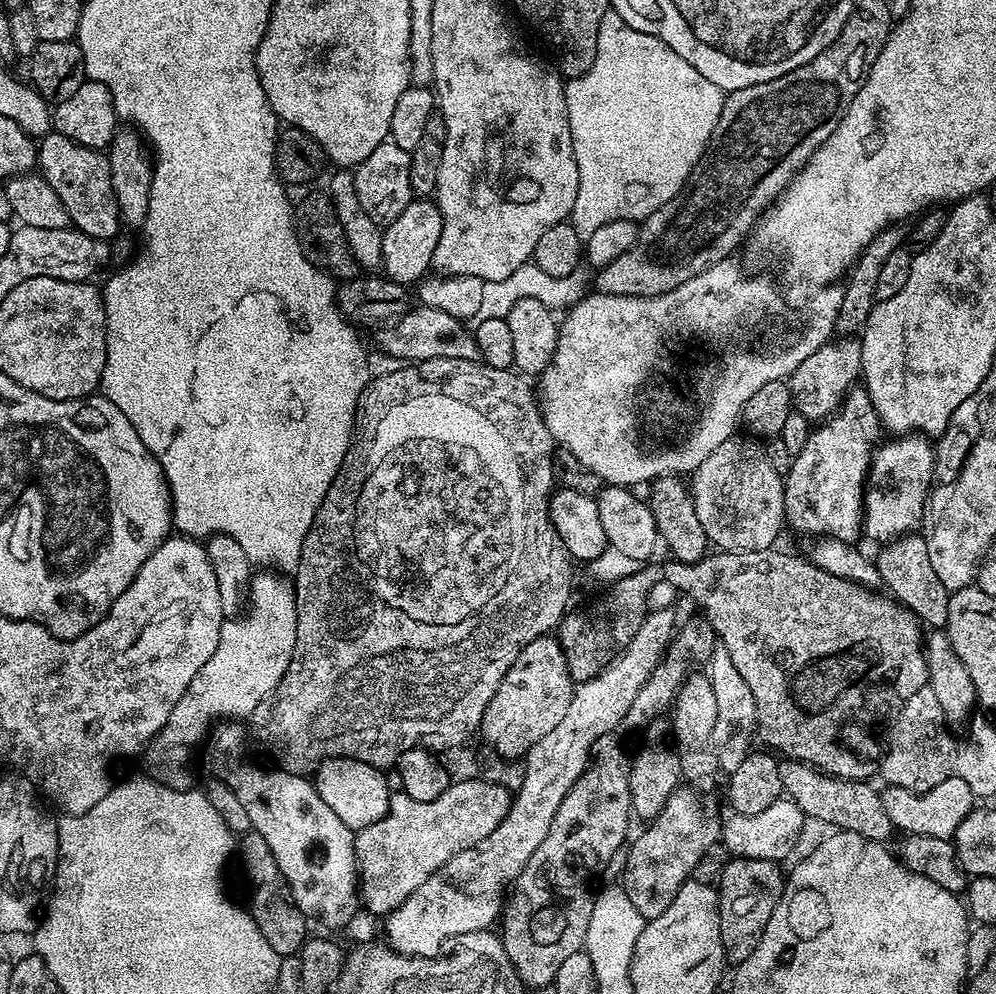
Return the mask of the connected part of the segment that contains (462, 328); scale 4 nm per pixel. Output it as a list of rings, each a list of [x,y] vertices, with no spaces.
[[[423,306],[409,307],[406,315],[383,325],[375,336],[381,350],[396,362],[423,362],[434,358],[476,360],[480,354],[473,329],[465,321]]]

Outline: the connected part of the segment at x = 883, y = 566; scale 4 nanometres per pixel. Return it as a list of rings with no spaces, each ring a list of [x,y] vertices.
[[[923,535],[902,536],[899,540],[881,548],[884,549],[874,556],[874,563],[880,572],[880,584],[888,587],[887,591],[915,614],[921,625],[932,630],[943,629],[948,622],[950,593],[946,586],[942,586],[942,582],[938,582],[938,574],[934,574],[934,565],[930,562],[930,550],[926,550]]]

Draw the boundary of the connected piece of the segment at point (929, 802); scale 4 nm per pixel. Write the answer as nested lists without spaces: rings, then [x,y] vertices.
[[[957,774],[946,778],[946,782],[938,782],[934,790],[926,790],[923,794],[911,792],[905,788],[886,787],[880,792],[882,806],[890,818],[893,829],[910,836],[928,834],[930,838],[946,838],[952,840],[955,837],[958,826],[967,818],[974,807],[974,797],[970,786]]]

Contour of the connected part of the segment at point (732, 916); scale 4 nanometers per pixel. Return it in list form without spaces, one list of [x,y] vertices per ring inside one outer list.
[[[732,858],[718,879],[720,893],[720,925],[724,959],[729,965],[739,966],[754,954],[754,946],[770,922],[770,914],[778,906],[784,893],[785,873],[779,872],[777,861],[758,861],[757,858]]]

